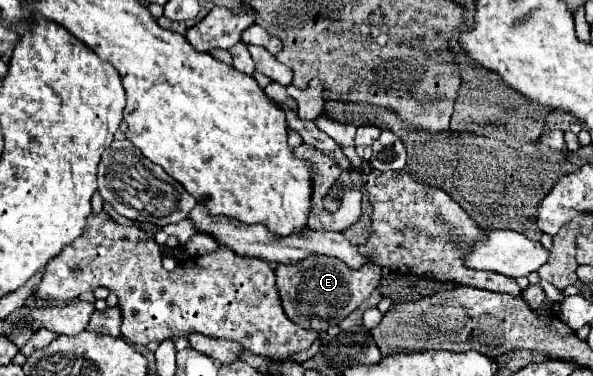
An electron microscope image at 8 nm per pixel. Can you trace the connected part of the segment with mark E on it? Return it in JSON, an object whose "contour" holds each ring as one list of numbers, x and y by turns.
{"contour":[[312,254,298,264,276,264,276,290,286,316,306,330,326,332,332,324,340,324,380,286,382,268,364,264,354,270,332,256]]}

